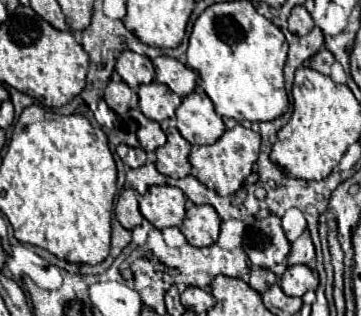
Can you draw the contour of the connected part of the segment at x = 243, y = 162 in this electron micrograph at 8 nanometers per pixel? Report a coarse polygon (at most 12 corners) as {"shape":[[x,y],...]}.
{"shape":[[237,124],[193,148],[197,178],[235,194],[259,156],[261,136]]}

